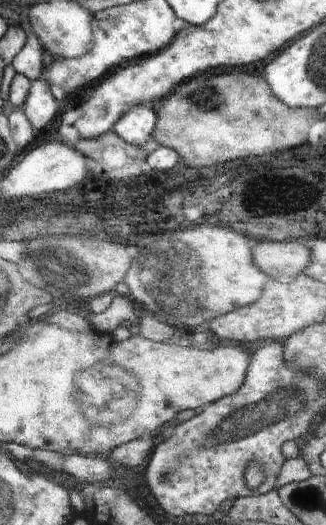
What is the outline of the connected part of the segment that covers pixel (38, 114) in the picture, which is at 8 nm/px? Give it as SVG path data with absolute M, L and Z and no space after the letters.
M40 77L31 82L30 90L23 101L24 114L36 132L42 130L58 110L58 101L50 92L50 85Z

